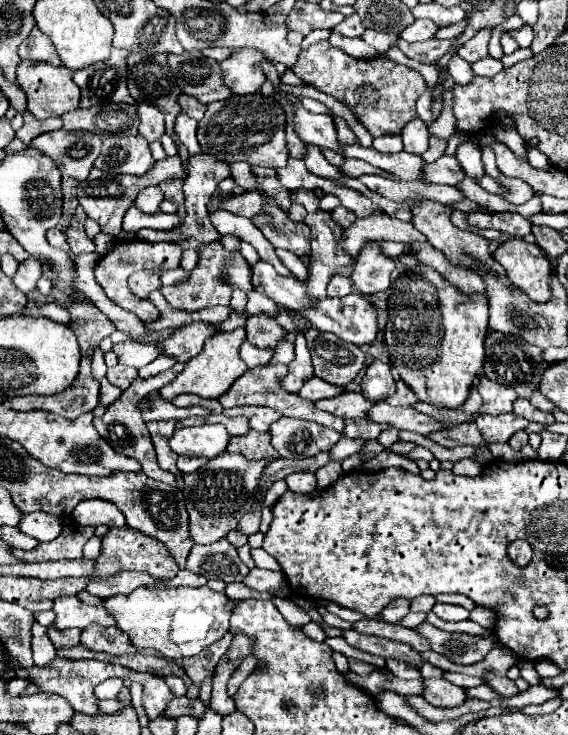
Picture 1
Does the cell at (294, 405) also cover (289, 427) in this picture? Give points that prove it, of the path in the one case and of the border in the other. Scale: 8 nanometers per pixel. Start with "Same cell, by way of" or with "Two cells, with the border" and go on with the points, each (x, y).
Two cells, with the border (282, 417), (317, 422), (317, 424), (322, 424), (323, 426), (332, 428), (333, 430), (342, 433)

